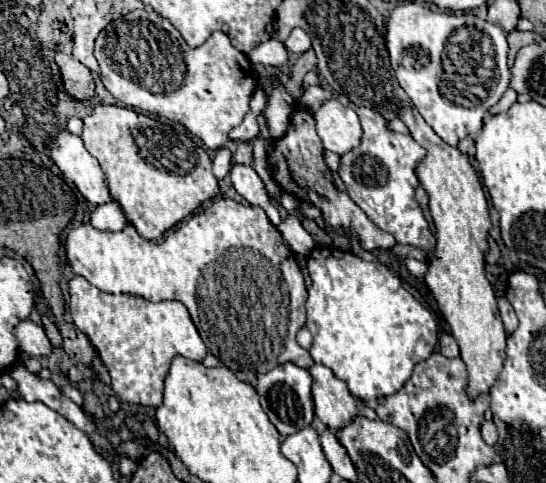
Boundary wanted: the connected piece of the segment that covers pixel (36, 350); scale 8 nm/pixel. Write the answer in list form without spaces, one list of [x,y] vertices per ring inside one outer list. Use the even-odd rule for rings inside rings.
[[[25,320],[17,326],[17,340],[23,352],[29,356],[49,356],[51,354],[51,342],[43,330],[43,326],[37,326],[31,320]]]

